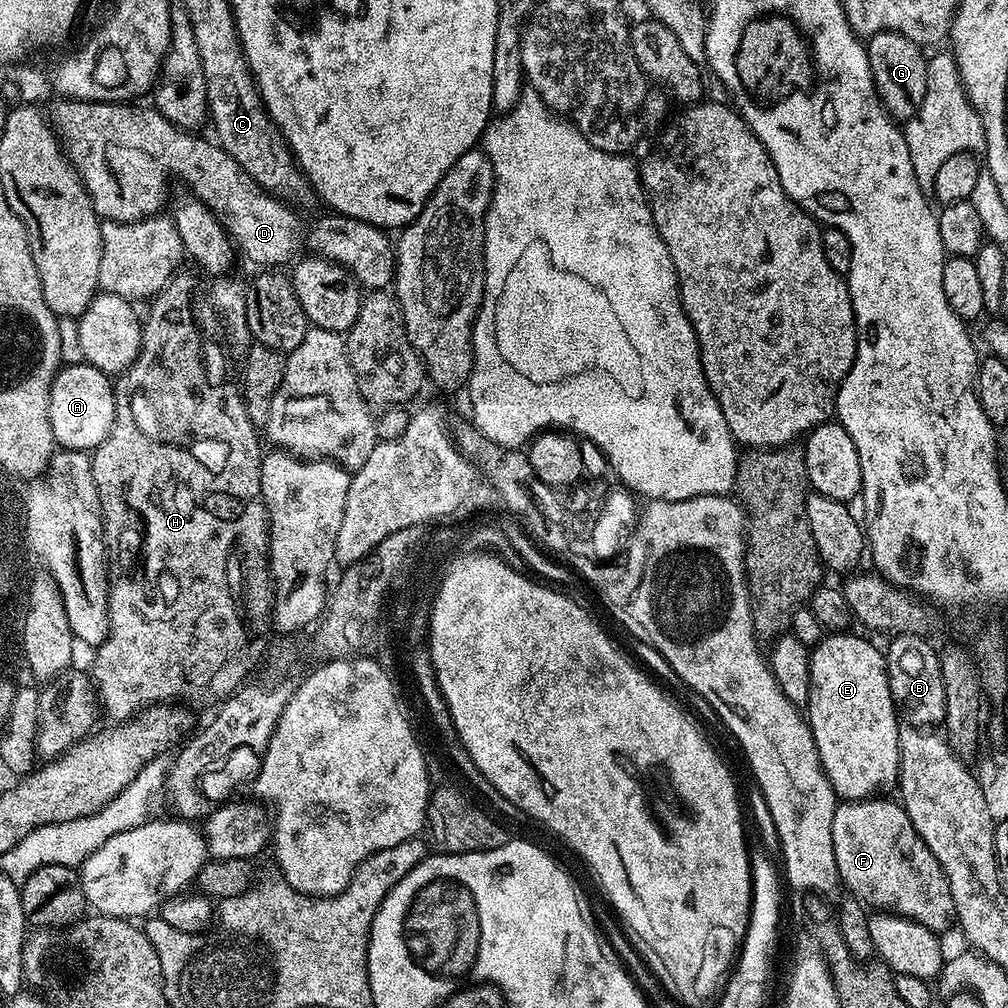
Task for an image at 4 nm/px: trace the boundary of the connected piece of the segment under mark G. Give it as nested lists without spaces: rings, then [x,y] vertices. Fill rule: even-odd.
[[[876,32],[867,37],[866,47],[868,50],[868,61],[872,71],[872,81],[876,87],[876,94],[884,104],[892,119],[897,122],[907,122],[912,116],[918,114],[919,107],[926,98],[926,78],[929,57],[924,56],[925,49],[915,44],[910,38],[906,38],[897,32]]]

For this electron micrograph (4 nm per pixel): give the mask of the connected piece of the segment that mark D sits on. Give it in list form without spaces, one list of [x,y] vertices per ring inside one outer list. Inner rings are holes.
[[[67,98],[57,101],[54,131],[64,149],[64,155],[80,175],[97,216],[128,224],[131,220],[143,220],[146,216],[157,215],[163,209],[160,207],[168,192],[168,179],[177,176],[188,183],[187,191],[202,201],[220,220],[235,247],[244,251],[246,259],[264,264],[260,266],[284,266],[280,264],[286,263],[288,259],[291,261],[297,255],[296,247],[302,244],[302,228],[300,232],[297,209],[258,186],[258,182],[254,182],[254,178],[250,178],[250,174],[246,174],[246,170],[242,170],[242,166],[238,166],[238,162],[234,162],[234,158],[230,158],[230,154],[226,154],[219,143],[211,139],[203,140],[200,134],[175,127],[152,106],[131,108],[134,106],[128,102],[88,103]]]

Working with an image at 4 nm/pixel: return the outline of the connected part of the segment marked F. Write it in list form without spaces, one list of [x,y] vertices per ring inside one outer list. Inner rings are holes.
[[[881,798],[837,803],[832,837],[841,885],[872,910],[905,916],[937,934],[944,934],[954,920],[952,895],[946,874],[922,842],[903,804]]]

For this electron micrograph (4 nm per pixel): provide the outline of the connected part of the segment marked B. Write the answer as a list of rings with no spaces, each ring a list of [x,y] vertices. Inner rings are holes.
[[[896,634],[886,647],[888,685],[892,701],[896,703],[899,715],[909,725],[927,729],[943,725],[946,714],[946,690],[942,686],[942,670],[937,649],[927,644],[920,634]]]

